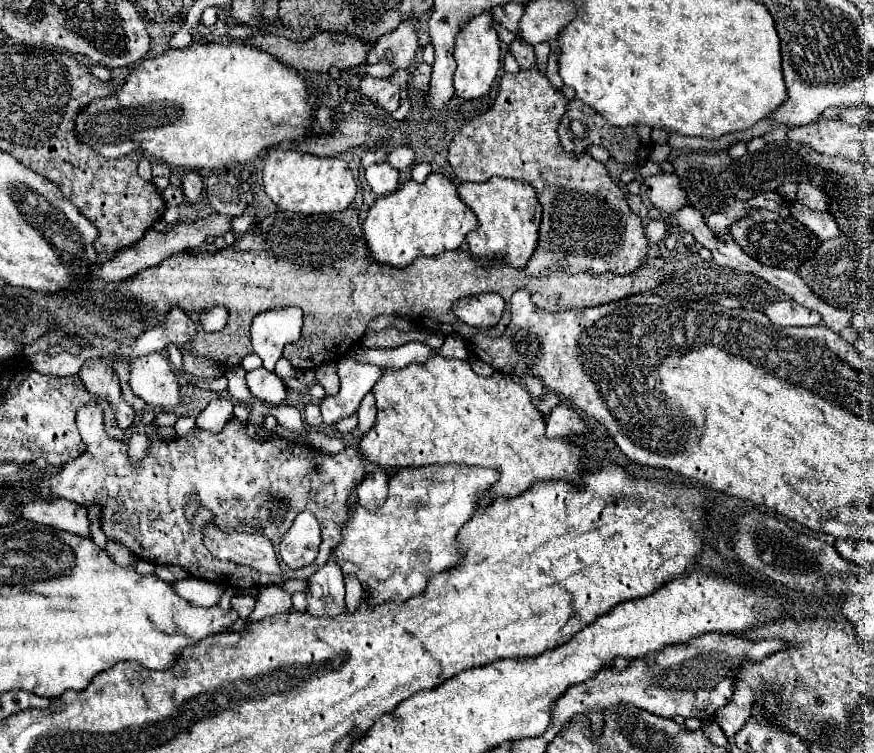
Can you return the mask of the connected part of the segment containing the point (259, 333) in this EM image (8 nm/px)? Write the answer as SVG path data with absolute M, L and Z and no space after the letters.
M272 308L260 312L252 320L252 348L262 358L266 370L274 370L274 364L282 358L286 344L300 338L302 310L300 308Z

